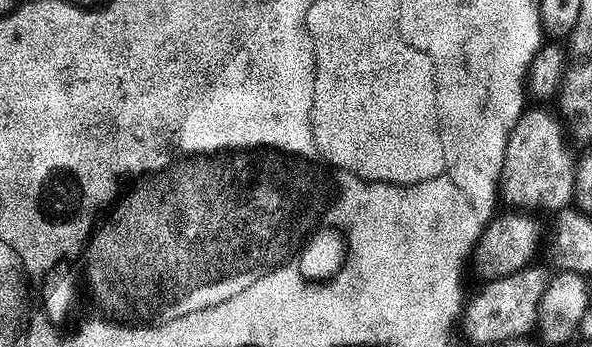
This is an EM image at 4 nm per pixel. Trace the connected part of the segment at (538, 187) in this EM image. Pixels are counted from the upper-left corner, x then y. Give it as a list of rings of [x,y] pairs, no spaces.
[[[525,109],[510,132],[510,140],[506,140],[499,197],[512,205],[509,207],[524,212],[559,212],[573,205],[576,158],[568,147],[565,123],[553,114],[548,110]]]

